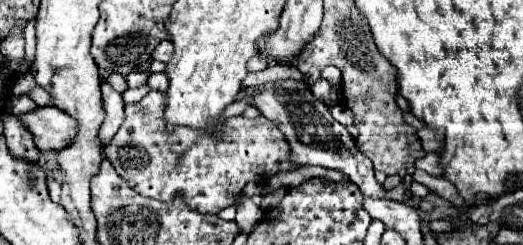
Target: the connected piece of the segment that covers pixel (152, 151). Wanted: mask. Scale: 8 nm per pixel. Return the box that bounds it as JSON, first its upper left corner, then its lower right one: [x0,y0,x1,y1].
[106,91,298,213]

